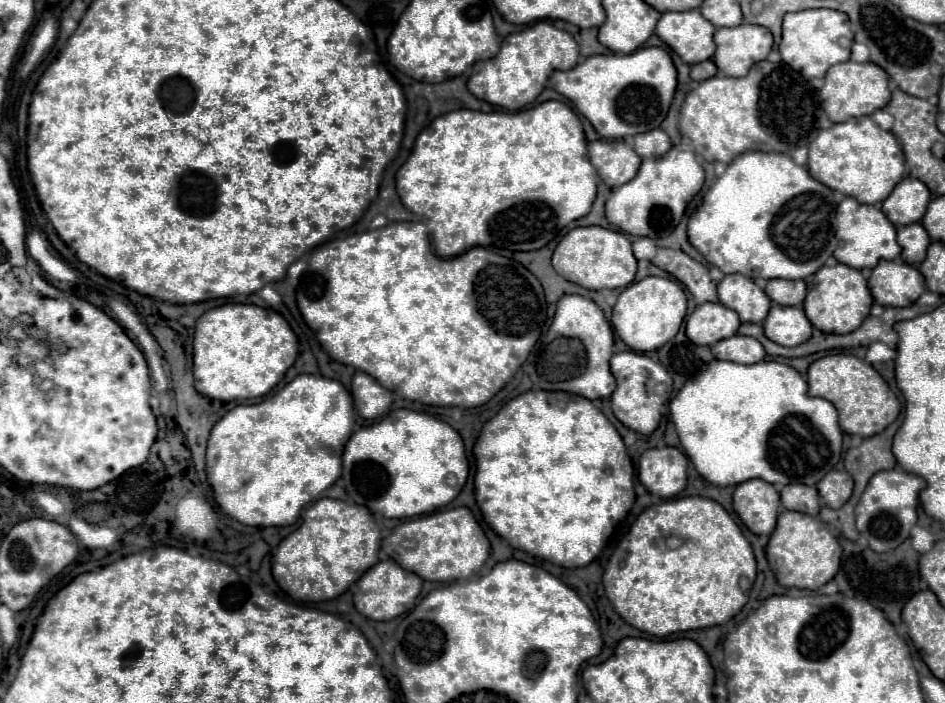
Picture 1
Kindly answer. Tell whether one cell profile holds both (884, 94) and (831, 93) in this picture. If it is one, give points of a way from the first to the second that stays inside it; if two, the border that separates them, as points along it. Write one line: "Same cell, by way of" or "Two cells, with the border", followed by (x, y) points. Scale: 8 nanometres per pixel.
Same cell, by way of (849, 81), (836, 92)

